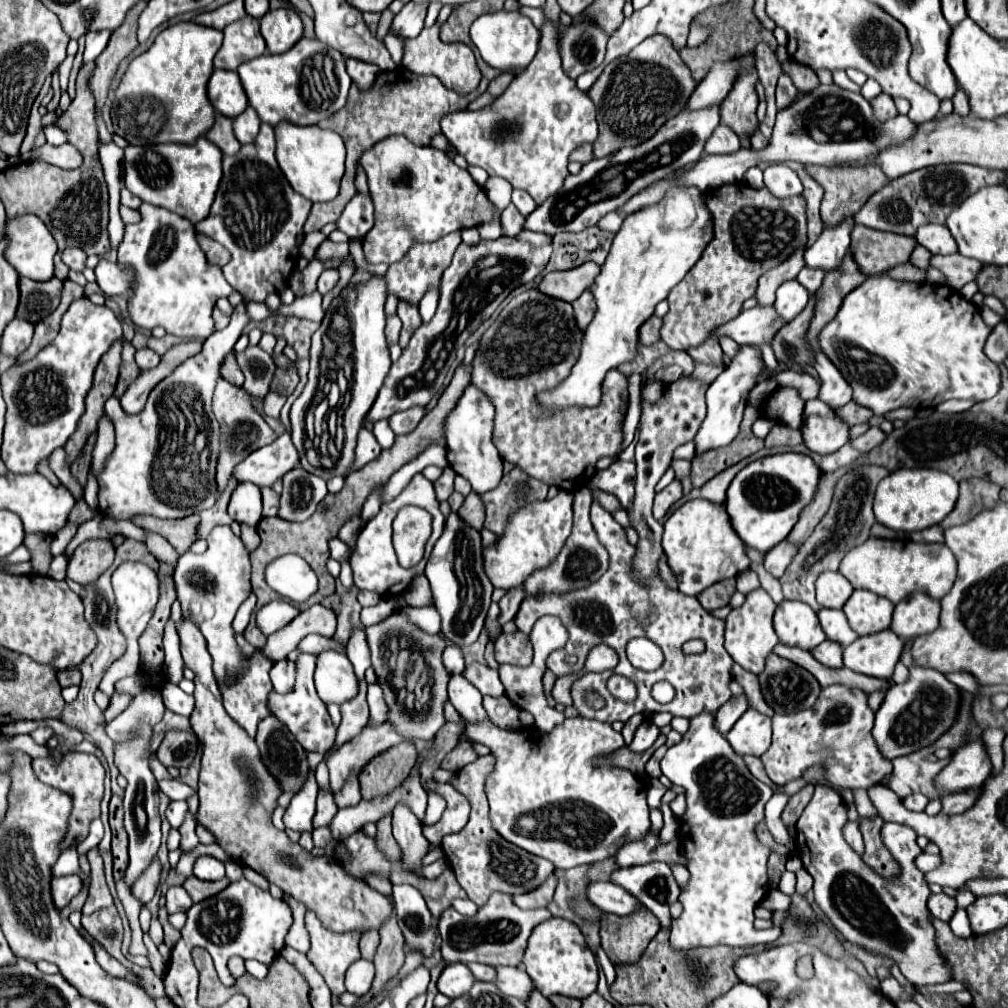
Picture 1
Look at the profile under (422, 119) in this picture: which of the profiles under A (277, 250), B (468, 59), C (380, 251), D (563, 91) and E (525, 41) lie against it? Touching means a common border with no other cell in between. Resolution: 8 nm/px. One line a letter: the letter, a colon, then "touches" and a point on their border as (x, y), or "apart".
A: touches (306, 219)
B: touches (441, 81)
C: touches (390, 136)
D: touches (448, 114)
E: touches (489, 65)

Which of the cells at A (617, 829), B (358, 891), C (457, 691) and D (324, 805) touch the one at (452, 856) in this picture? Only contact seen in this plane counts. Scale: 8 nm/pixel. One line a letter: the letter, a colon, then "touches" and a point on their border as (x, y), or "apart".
A: touches (497, 831)
B: apart
C: apart
D: apart

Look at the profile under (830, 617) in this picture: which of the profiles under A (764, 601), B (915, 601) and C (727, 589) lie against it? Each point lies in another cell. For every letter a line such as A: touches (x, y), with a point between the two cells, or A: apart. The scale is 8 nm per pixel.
A: apart
B: apart
C: apart

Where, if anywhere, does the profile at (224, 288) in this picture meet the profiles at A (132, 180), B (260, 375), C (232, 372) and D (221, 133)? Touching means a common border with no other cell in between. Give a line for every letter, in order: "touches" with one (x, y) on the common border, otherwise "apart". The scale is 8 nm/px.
A: touches (170, 210)
B: apart
C: apart
D: apart

